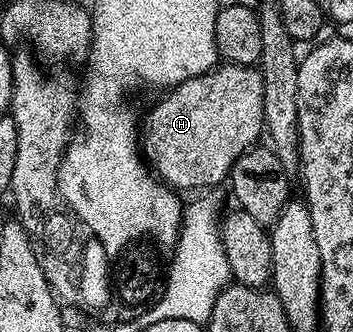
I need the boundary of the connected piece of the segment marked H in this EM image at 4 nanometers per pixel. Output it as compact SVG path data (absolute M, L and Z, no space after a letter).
M224 62L203 75L174 84L167 93L141 119L141 150L146 162L176 192L194 187L215 189L230 176L235 160L256 146L264 134L263 76L254 66Z

